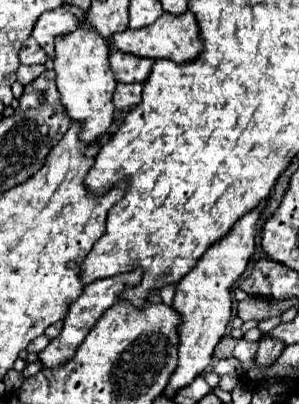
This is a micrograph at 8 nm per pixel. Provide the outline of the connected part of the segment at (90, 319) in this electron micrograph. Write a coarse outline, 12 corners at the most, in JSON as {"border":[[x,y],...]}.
{"border":[[141,271],[97,279],[69,307],[63,331],[39,353],[43,369],[67,363]]}

